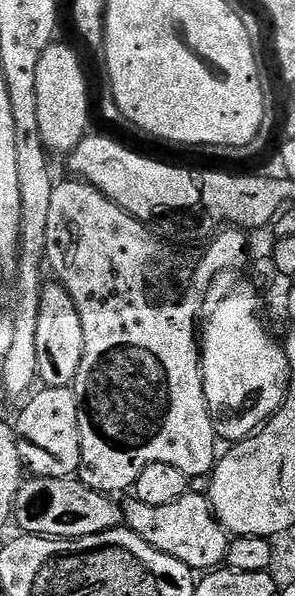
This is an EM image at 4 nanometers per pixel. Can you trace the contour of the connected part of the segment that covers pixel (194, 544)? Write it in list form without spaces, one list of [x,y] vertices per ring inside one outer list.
[[[194,490],[187,491],[176,502],[168,502],[168,506],[148,506],[136,499],[129,503],[124,508],[125,527],[144,538],[148,546],[184,562],[191,570],[214,570],[225,561],[232,537],[214,516],[210,501],[203,493],[201,496]]]

